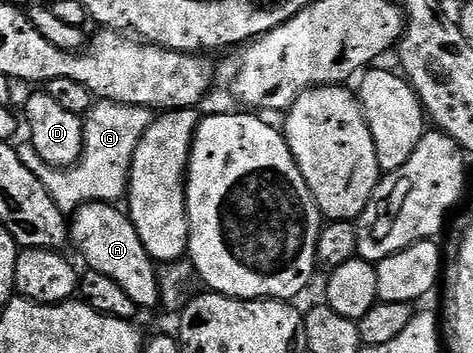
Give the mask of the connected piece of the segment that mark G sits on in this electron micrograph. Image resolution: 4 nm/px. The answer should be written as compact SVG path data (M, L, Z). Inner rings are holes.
M98 100L84 117L82 156L71 168L50 168L29 142L17 145L18 157L28 170L32 170L32 174L36 174L36 178L40 178L61 212L73 214L80 206L92 202L114 204L127 195L134 151L154 117L155 113L144 106Z

